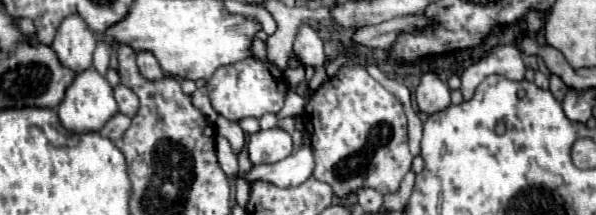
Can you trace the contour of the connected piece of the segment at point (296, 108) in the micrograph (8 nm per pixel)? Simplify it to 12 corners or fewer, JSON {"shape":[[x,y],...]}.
{"shape":[[289,92],[279,118],[297,118],[303,114],[307,100]]}

